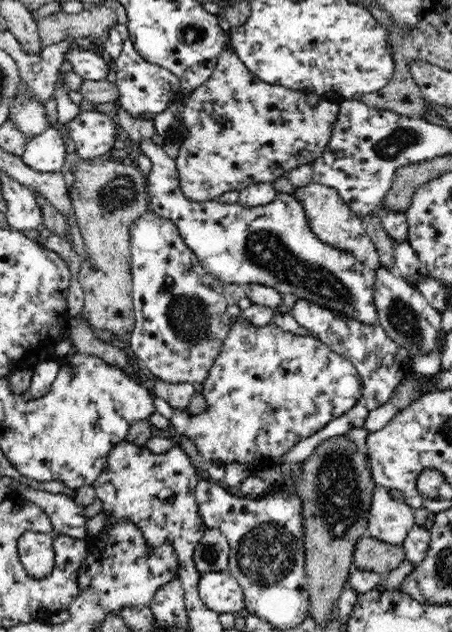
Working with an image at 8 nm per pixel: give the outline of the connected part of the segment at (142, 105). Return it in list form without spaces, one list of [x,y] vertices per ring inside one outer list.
[[[129,37],[124,41],[121,53],[112,61],[112,67],[117,72],[116,84],[120,93],[118,101],[134,118],[139,117],[141,113],[157,114],[167,111],[181,98],[178,78],[171,71],[143,59]]]

